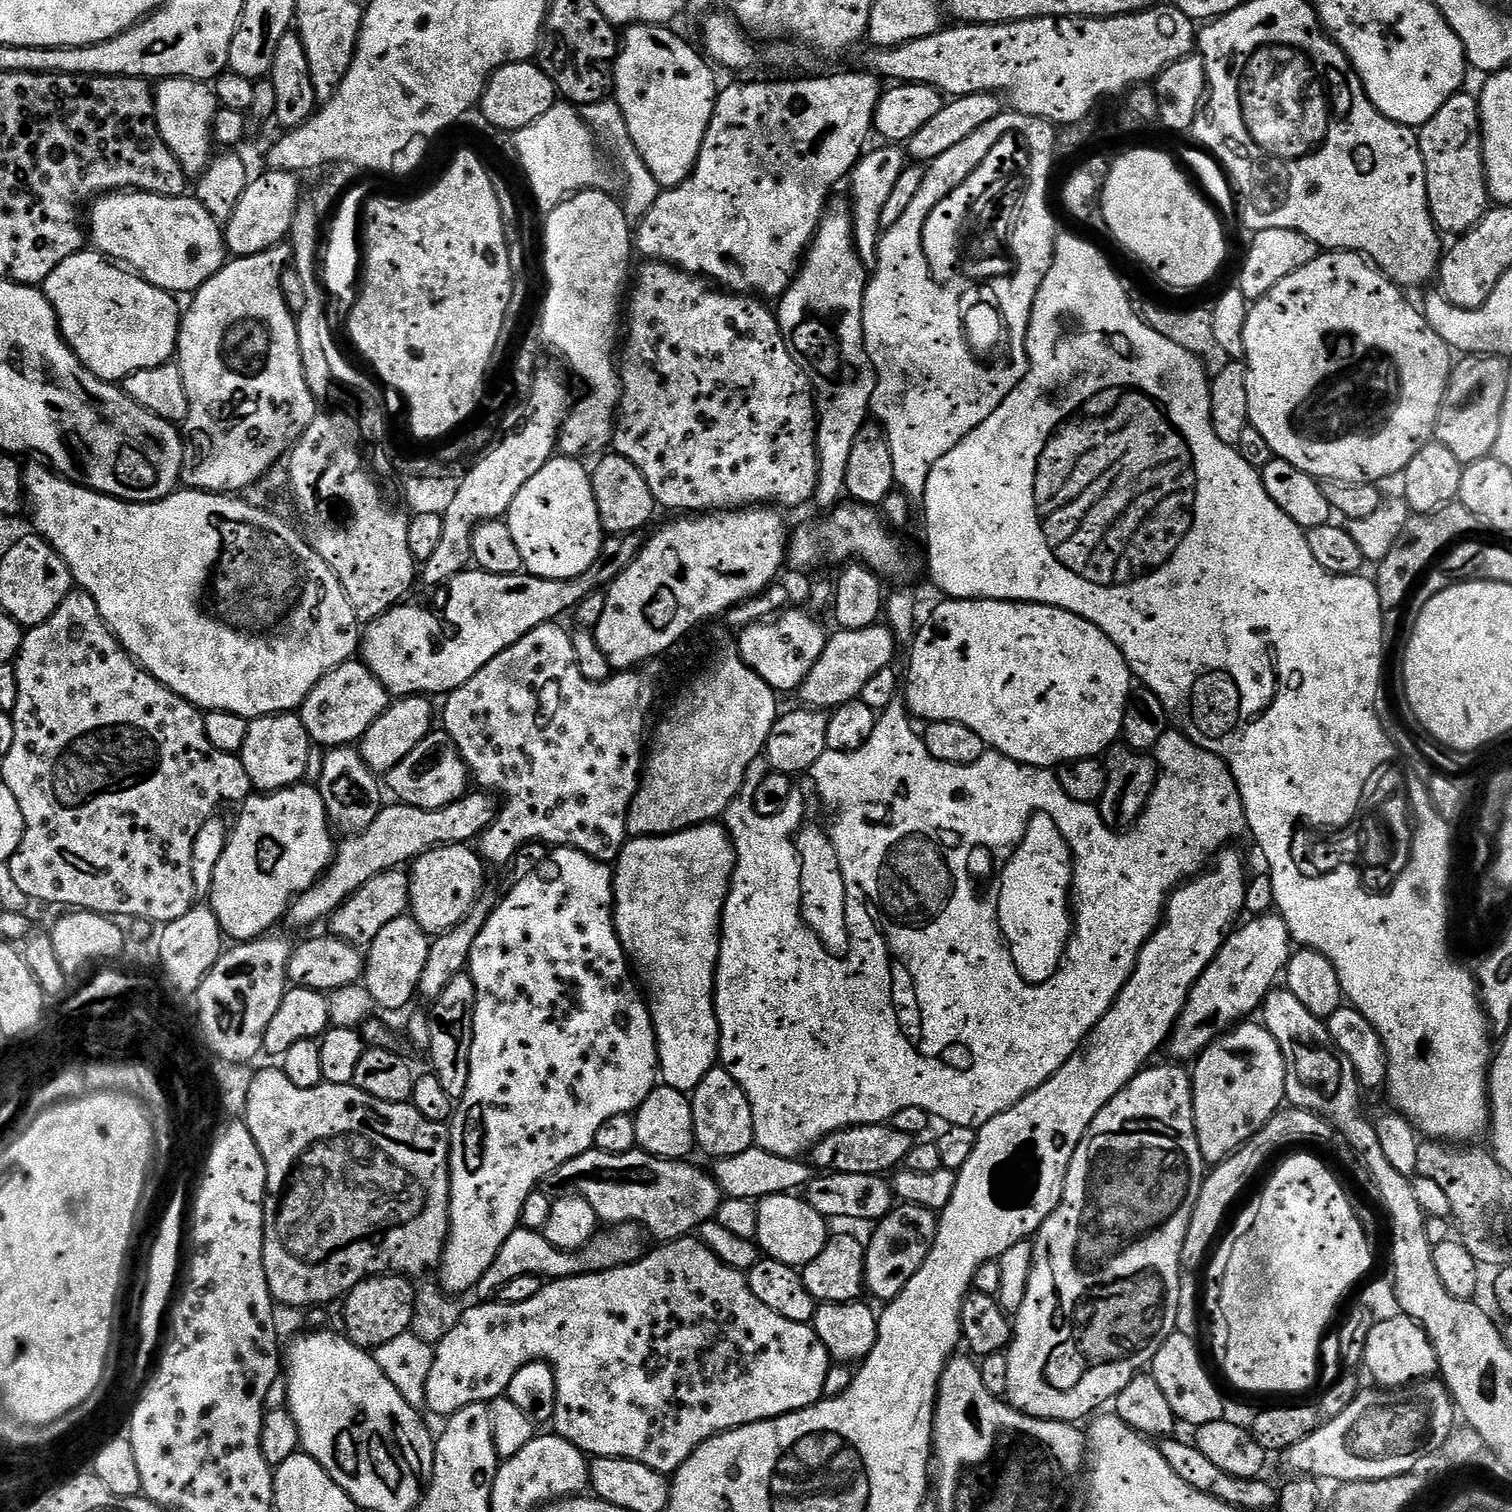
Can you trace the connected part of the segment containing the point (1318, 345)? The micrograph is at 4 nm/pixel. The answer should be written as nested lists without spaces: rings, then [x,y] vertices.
[[[1328,250],[1310,261],[1302,270],[1294,270],[1274,290],[1267,292],[1262,299],[1249,307],[1244,331],[1244,350],[1246,353],[1246,402],[1248,403],[1248,422],[1251,427],[1266,438],[1273,457],[1290,462],[1290,466],[1298,466],[1306,474],[1315,476],[1317,480],[1341,480],[1342,482],[1358,482],[1371,484],[1381,482],[1387,476],[1399,477],[1404,467],[1422,450],[1422,446],[1433,443],[1436,435],[1436,419],[1442,406],[1442,398],[1446,394],[1448,379],[1454,367],[1454,352],[1446,341],[1435,333],[1427,321],[1423,311],[1416,308],[1404,296],[1397,285],[1393,284],[1379,268],[1373,266],[1363,255],[1354,252]]]

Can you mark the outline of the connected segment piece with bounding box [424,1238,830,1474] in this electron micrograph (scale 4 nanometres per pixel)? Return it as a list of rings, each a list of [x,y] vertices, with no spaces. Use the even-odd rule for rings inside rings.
[[[681,1238],[661,1243],[660,1248],[649,1251],[632,1264],[624,1264],[621,1268],[611,1268],[605,1272],[586,1272],[574,1276],[565,1276],[562,1280],[548,1280],[534,1294],[534,1298],[526,1298],[526,1302],[517,1304],[501,1304],[499,1302],[476,1302],[473,1308],[465,1307],[460,1321],[442,1340],[435,1345],[436,1357],[434,1366],[430,1366],[430,1378],[426,1378],[427,1411],[447,1418],[454,1415],[459,1408],[471,1404],[491,1402],[503,1396],[510,1386],[510,1378],[522,1366],[543,1362],[552,1367],[556,1379],[556,1415],[554,1417],[555,1435],[562,1437],[579,1448],[589,1457],[609,1456],[642,1462],[642,1466],[650,1466],[661,1474],[675,1474],[680,1467],[712,1436],[719,1432],[729,1432],[732,1428],[741,1428],[759,1420],[773,1420],[791,1412],[801,1412],[824,1396],[826,1374],[830,1367],[826,1346],[818,1338],[816,1329],[811,1324],[790,1322],[790,1318],[782,1318],[754,1298],[754,1290],[750,1290],[748,1277],[743,1272],[734,1270],[721,1262],[705,1244],[696,1238]]]

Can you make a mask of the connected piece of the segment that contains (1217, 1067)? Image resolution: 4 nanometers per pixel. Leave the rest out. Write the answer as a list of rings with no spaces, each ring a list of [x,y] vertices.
[[[1241,1022],[1224,1033],[1212,1045],[1195,1057],[1196,1069],[1191,1069],[1192,1109],[1196,1123],[1196,1137],[1205,1165],[1221,1164],[1285,1103],[1284,1083],[1286,1066],[1278,1042],[1263,1023]]]

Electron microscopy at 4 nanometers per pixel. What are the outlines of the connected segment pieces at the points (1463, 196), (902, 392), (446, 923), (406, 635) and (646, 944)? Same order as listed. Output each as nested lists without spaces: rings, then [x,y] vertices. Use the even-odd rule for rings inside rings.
[[[1468,90],[1455,92],[1426,122],[1418,129],[1420,138],[1420,149],[1422,150],[1422,162],[1426,166],[1426,190],[1428,191],[1428,209],[1432,215],[1437,229],[1441,233],[1449,232],[1452,238],[1459,238],[1465,232],[1469,232],[1475,224],[1488,213],[1490,197],[1488,195],[1488,179],[1484,169],[1484,135],[1480,125],[1480,102],[1475,95],[1472,96]]]
[[[1015,110],[1001,111],[986,126],[974,130],[970,138],[958,142],[958,146],[946,150],[938,159],[927,165],[924,181],[914,194],[914,202],[906,206],[906,214],[894,222],[880,237],[880,248],[876,252],[876,262],[866,280],[864,289],[864,345],[872,365],[876,367],[876,389],[872,395],[870,409],[873,417],[877,416],[882,435],[890,446],[890,458],[894,462],[894,478],[896,488],[912,502],[924,499],[926,482],[930,478],[930,470],[970,430],[974,430],[1018,386],[1018,382],[1028,372],[1028,323],[1034,306],[1034,298],[1046,278],[1052,265],[1052,257],[1056,255],[1056,237],[1058,227],[1052,212],[1048,209],[1048,179],[1052,176],[1052,160],[1056,151],[1057,129],[1046,120],[1037,116],[1024,116]]]
[[[467,843],[446,844],[439,848],[432,848],[412,861],[408,881],[408,898],[410,901],[410,915],[416,921],[418,927],[432,938],[443,936],[445,932],[450,932],[458,927],[461,921],[468,916],[472,904],[481,895],[480,883],[484,880],[484,868],[486,869],[485,861],[478,855],[477,849]]]
[[[640,532],[608,536],[590,570],[573,580],[543,580],[527,574],[503,576],[479,570],[459,572],[446,585],[448,601],[440,616],[404,602],[371,621],[362,632],[363,663],[384,691],[396,698],[452,692],[470,682],[486,662],[530,630],[559,621],[563,612],[571,613],[590,593],[607,589],[636,561],[644,542]]]
[[[709,822],[700,824],[696,828],[687,828],[669,836],[638,836],[629,839],[624,849],[614,861],[614,875],[612,878],[612,898],[614,901],[614,919],[616,921],[616,936],[620,945],[634,965],[635,975],[642,985],[643,995],[646,997],[648,1013],[652,1016],[652,1025],[656,1031],[656,1049],[660,1055],[658,1076],[667,1087],[679,1092],[690,1094],[702,1082],[702,1078],[711,1068],[717,1067],[720,1054],[720,1027],[716,1017],[716,959],[720,957],[720,925],[724,915],[724,903],[728,897],[728,890],[734,867],[734,841],[728,834],[723,823]]]

